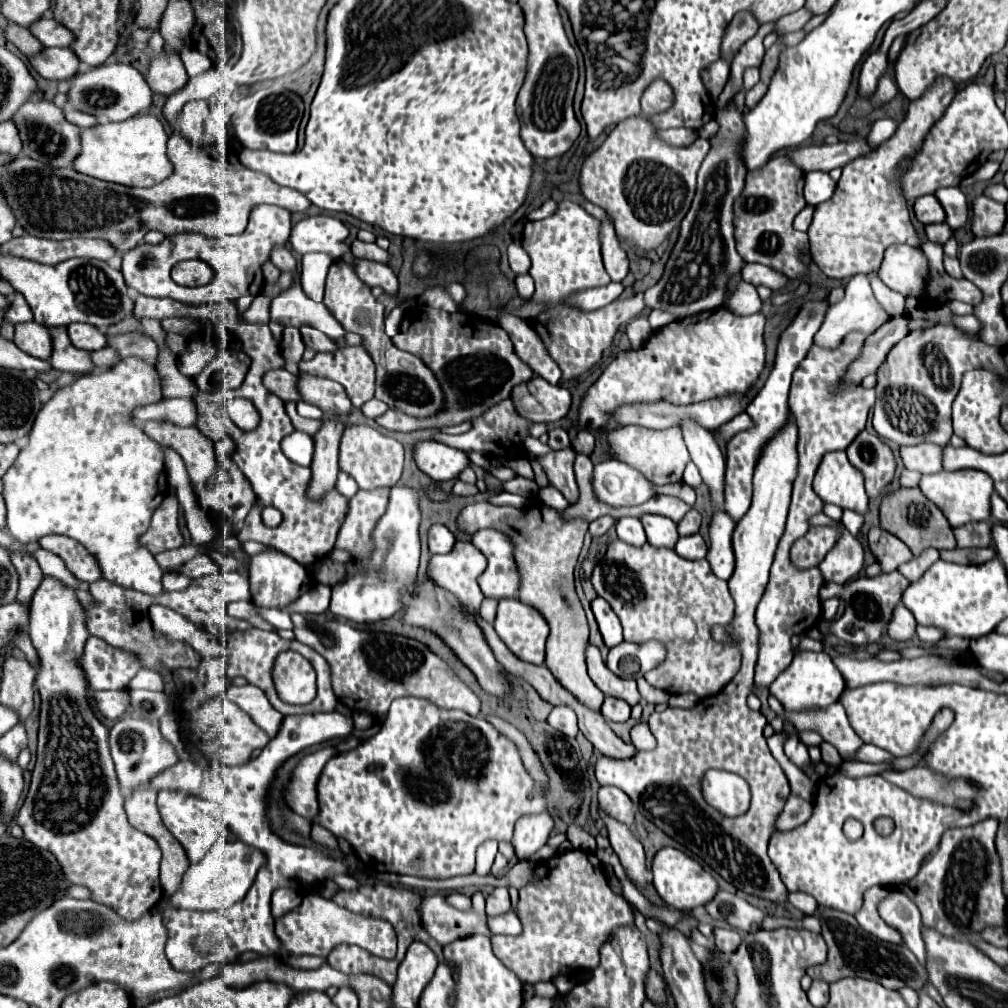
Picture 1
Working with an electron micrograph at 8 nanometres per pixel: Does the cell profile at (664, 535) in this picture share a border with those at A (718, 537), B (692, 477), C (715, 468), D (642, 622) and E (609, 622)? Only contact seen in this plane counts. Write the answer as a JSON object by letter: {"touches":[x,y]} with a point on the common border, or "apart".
{"A":"apart","B":"apart","C":"apart","D":{"touches":[659,547]},"E":"apart"}

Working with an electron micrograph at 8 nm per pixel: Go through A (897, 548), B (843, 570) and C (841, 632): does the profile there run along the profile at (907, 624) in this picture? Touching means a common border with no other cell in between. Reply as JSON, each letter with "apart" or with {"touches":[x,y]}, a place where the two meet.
{"A":"apart","B":"apart","C":{"touches":[891,619]}}

